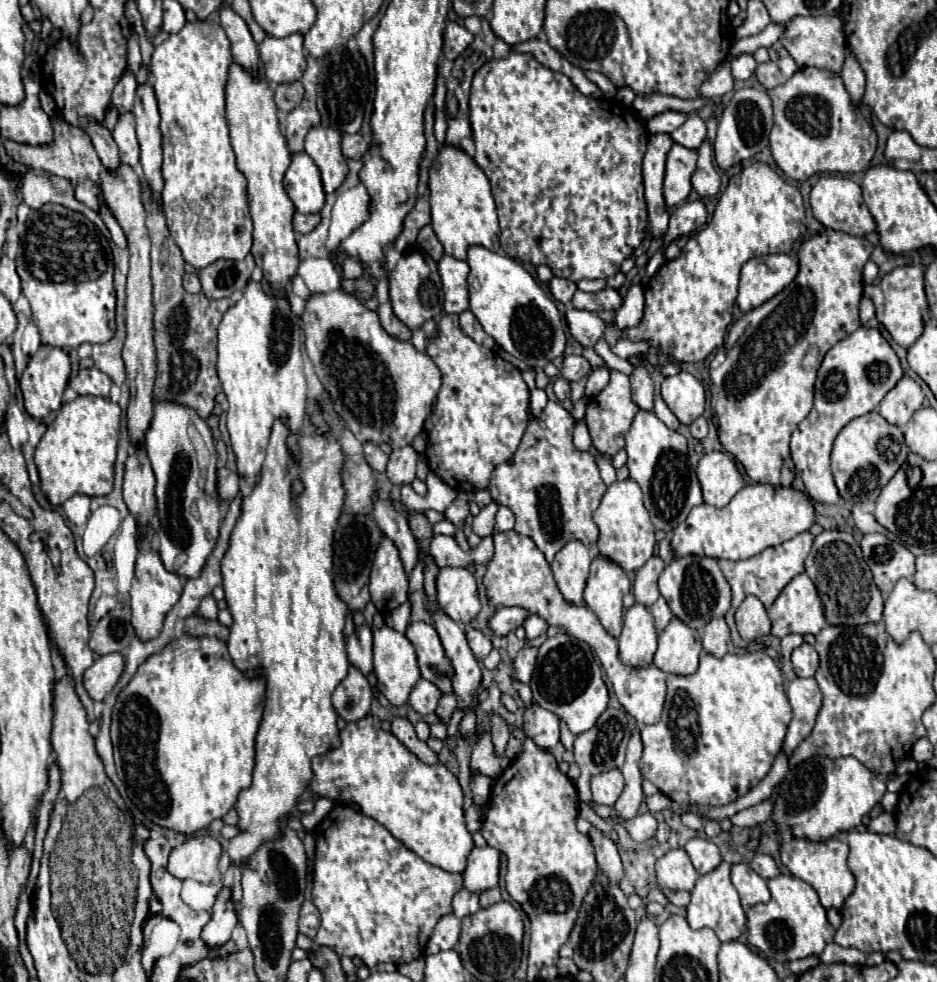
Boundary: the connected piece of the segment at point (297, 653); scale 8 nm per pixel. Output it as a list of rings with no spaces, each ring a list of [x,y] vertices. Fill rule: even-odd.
[[[278,420],[272,428],[260,482],[254,486],[252,494],[244,498],[242,516],[230,534],[230,546],[222,558],[222,586],[228,610],[234,618],[228,636],[230,656],[242,672],[260,670],[266,678],[266,706],[256,734],[254,776],[252,784],[238,796],[236,828],[240,832],[228,840],[226,848],[226,856],[236,866],[244,866],[264,842],[282,836],[280,830],[286,826],[300,794],[314,776],[310,768],[312,758],[340,746],[332,692],[346,678],[350,668],[344,642],[348,610],[344,610],[344,602],[336,598],[332,586],[332,534],[344,504],[344,494],[340,494],[340,466],[344,454],[334,430],[328,438],[312,438],[312,430],[308,430],[306,424],[300,436],[300,464],[296,464],[286,448],[286,438],[288,428]],[[298,478],[304,482],[304,492],[296,498],[292,494],[292,482]]]

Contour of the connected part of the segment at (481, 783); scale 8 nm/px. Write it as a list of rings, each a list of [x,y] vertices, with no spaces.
[[[480,774],[480,778],[472,778],[472,794],[474,794],[474,800],[476,802],[488,802],[488,796],[490,796],[490,786],[492,786],[492,780],[490,778],[484,778]]]

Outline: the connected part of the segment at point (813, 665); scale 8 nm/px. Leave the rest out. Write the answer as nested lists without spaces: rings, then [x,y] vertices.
[[[802,644],[792,652],[792,666],[796,676],[814,676],[818,668],[818,652],[810,644]]]

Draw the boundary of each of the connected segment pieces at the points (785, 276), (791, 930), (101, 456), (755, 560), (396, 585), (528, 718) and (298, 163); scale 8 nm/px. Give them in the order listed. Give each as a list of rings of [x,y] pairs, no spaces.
[[[766,254],[748,260],[740,272],[738,308],[750,312],[784,290],[798,274],[798,260],[788,254]]]
[[[776,876],[768,880],[772,900],[748,908],[748,942],[766,958],[776,962],[792,962],[810,954],[822,954],[826,944],[834,940],[834,928],[826,920],[826,910],[818,900],[816,890],[796,876]]]
[[[78,396],[62,404],[34,454],[42,492],[52,506],[64,504],[74,494],[106,496],[112,492],[120,414],[118,404],[98,396]]]
[[[804,532],[804,534],[798,534],[796,538],[788,540],[788,542],[782,542],[778,546],[772,546],[772,548],[766,548],[764,552],[752,556],[752,558],[746,558],[746,560],[718,560],[720,564],[720,570],[722,574],[726,576],[730,588],[732,588],[732,610],[736,610],[742,600],[752,594],[756,598],[760,598],[760,602],[770,608],[772,602],[778,598],[778,594],[784,590],[784,586],[798,574],[804,572],[804,560],[812,548],[812,542],[814,542],[814,534],[810,532]]]
[[[382,536],[372,572],[370,572],[372,602],[380,612],[390,612],[408,600],[408,576],[404,574],[398,548],[386,536]]]
[[[536,704],[526,708],[524,712],[524,732],[532,738],[540,748],[550,750],[560,742],[560,718],[550,710],[544,710]]]
[[[306,152],[292,156],[284,174],[284,190],[300,214],[316,214],[324,206],[326,194],[320,182],[320,170]]]

